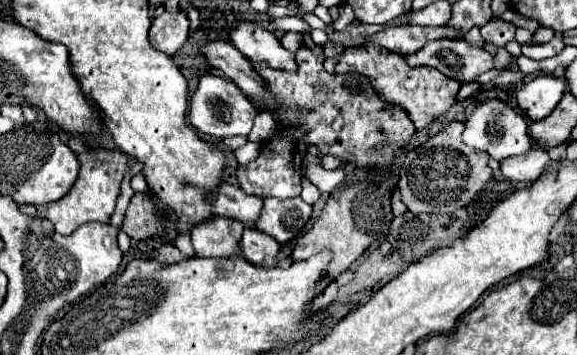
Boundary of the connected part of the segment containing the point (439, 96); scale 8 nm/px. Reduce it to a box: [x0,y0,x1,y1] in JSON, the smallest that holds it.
[335,43,461,129]

